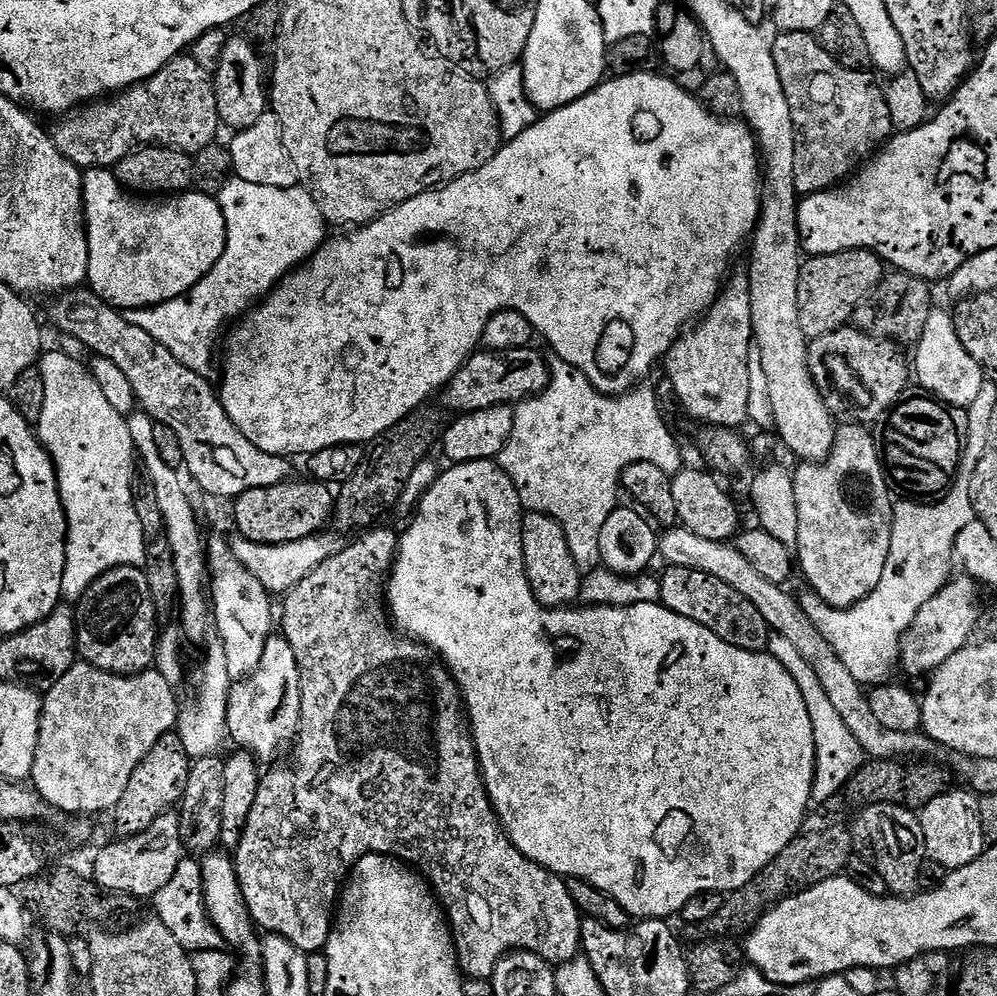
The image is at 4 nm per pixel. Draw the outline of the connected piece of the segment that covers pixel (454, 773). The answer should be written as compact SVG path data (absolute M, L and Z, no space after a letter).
M384 526L371 527L368 531L359 535L362 537L354 544L352 544L352 542L347 543L341 552L334 554L326 562L322 562L322 566L318 566L318 570L314 570L306 578L302 578L302 582L298 582L298 586L294 586L291 592L283 597L284 628L282 628L282 635L288 639L290 646L294 650L294 658L298 658L298 670L300 671L300 730L298 739L294 744L296 749L292 752L292 760L296 763L296 768L272 768L269 772L267 769L267 771L261 775L260 785L258 786L258 798L254 798L254 806L250 809L250 818L246 818L246 830L242 830L242 842L234 849L236 877L240 883L242 898L246 902L248 912L252 916L252 923L256 925L257 929L263 930L265 933L286 938L286 942L290 942L299 952L307 954L327 949L328 939L332 933L332 926L334 923L334 913L338 907L338 897L342 891L342 885L347 881L348 873L352 871L352 867L357 864L362 857L376 852L379 856L395 856L396 859L404 861L405 864L417 869L420 875L432 885L432 890L436 893L446 913L446 919L452 929L452 938L456 941L456 963L460 965L460 971L467 979L491 980L494 970L498 966L498 962L503 956L508 955L510 952L533 952L553 966L559 966L563 964L565 960L577 959L577 956L582 950L582 941L580 938L580 921L582 917L579 910L574 906L574 898L570 898L570 890L568 889L565 877L556 875L555 872L542 867L541 864L534 862L530 858L526 858L518 851L517 848L512 845L512 840L508 837L507 832L505 832L504 825L500 823L500 819L496 816L492 807L492 799L488 797L488 791L484 788L484 776L480 773L480 762L476 759L476 744L472 741L470 721L466 715L464 701L460 694L460 688L456 685L456 679L454 679L451 672L449 672L447 667L442 663L440 657L437 656L427 644L422 644L419 640L405 638L403 635L397 634L390 627L389 617L387 615L380 616L380 604L382 608L381 589L385 587L392 566L396 562L396 551L400 548L400 536L397 535L397 533L392 533L388 528L380 527Z

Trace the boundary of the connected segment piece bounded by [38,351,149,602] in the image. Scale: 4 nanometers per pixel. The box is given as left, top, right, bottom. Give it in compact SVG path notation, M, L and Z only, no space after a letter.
M45 351L38 361L38 367L42 374L42 386L46 386L46 402L38 421L38 435L41 444L47 446L52 465L56 467L56 481L68 523L66 570L60 595L65 601L76 602L82 594L86 594L93 582L102 578L102 574L122 566L143 565L147 557L149 541L142 534L136 499L132 497L132 460L137 459L137 451L131 444L125 413L110 406L109 400L102 395L98 382L85 365L83 368L74 357L67 356L64 352Z

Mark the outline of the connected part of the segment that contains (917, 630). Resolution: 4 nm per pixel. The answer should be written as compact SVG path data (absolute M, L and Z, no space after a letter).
M967 574L957 575L930 602L918 610L910 630L902 638L902 668L916 676L927 677L953 654L958 654L973 639L972 631L980 620L981 585Z

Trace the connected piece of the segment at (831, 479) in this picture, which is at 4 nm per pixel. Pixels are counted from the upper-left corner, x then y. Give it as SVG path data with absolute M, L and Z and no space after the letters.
M841 423L828 458L801 463L792 477L798 508L798 538L794 548L798 568L804 571L815 595L832 608L852 608L869 596L874 586L882 582L882 570L886 570L886 558L890 558L894 493L888 486L877 437L873 433L872 437L868 431L862 424Z

